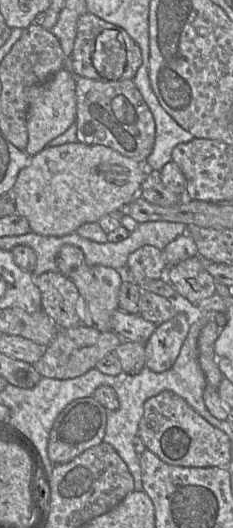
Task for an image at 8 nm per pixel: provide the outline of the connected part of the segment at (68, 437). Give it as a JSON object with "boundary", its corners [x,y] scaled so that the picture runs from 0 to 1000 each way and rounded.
{"boundary":[[[399,752],[330,756],[292,765],[236,795],[206,835],[206,864],[227,879],[309,873],[365,852],[442,837],[459,777]]]}

